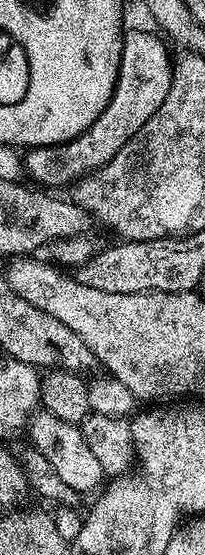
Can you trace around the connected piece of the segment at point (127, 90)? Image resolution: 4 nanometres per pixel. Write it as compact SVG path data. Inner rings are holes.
M130 28L123 32L116 87L112 91L110 102L104 107L104 111L100 111L92 127L64 145L54 148L39 145L25 154L24 169L28 177L30 173L29 180L35 186L69 186L79 177L94 172L108 163L108 159L112 159L112 155L116 155L116 151L120 151L120 147L124 147L124 143L128 143L128 139L132 139L132 135L136 135L136 131L140 131L140 127L144 127L144 123L148 123L148 119L152 119L152 115L160 111L160 103L164 103L174 78L174 66L172 56L166 50L167 42L157 32L154 33L149 33L146 29Z

